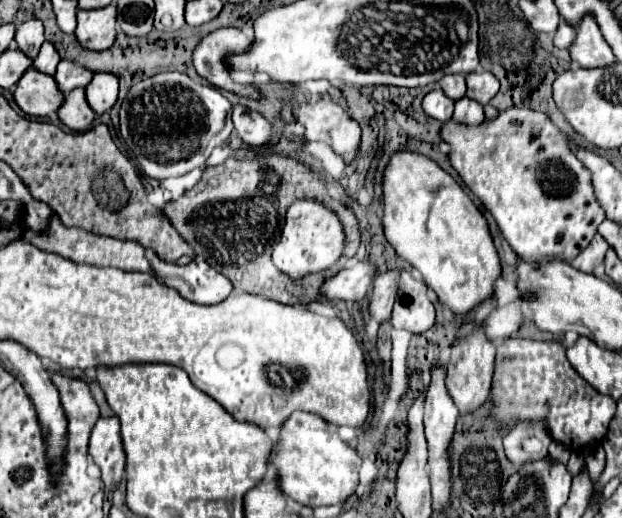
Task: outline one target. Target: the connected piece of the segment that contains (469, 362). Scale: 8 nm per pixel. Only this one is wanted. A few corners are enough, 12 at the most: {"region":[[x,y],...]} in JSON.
{"region":[[475,325],[451,349],[445,387],[459,415],[491,389],[495,345]]}

